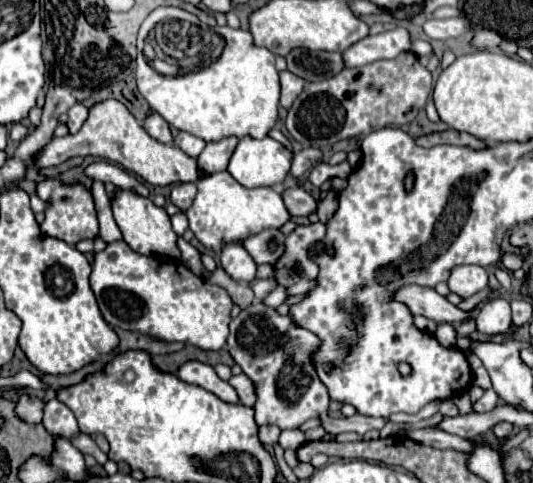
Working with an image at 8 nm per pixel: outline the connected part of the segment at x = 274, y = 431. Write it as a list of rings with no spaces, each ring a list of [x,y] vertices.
[[[261,426],[259,428],[259,440],[263,444],[275,444],[279,440],[279,434],[281,434],[281,428],[277,428],[277,426]]]

